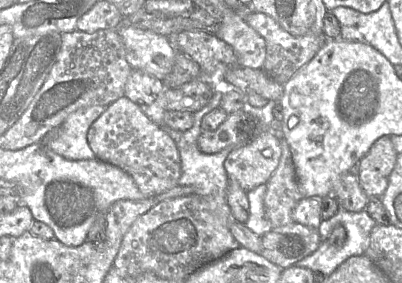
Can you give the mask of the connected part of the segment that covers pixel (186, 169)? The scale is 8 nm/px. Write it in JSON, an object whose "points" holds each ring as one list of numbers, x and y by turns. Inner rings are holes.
{"points":[[218,86,208,104,193,114,194,123,192,127,182,132,182,137,176,142,181,161,179,185,194,187,199,195,225,195,229,183,224,161,233,148,226,148,214,154,206,154,201,152,197,145,197,139,201,134,201,120,205,114,220,106,222,93,222,88]]}

